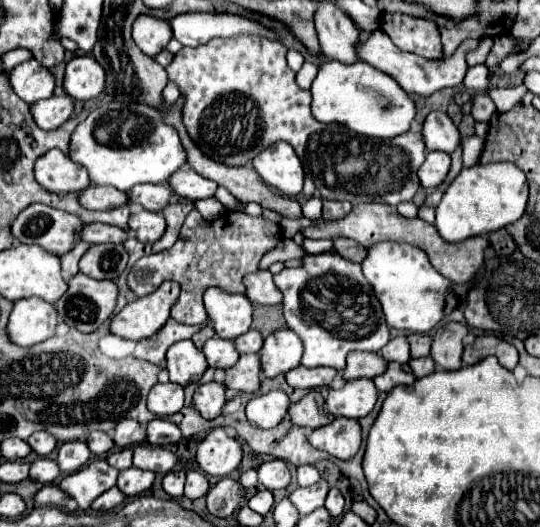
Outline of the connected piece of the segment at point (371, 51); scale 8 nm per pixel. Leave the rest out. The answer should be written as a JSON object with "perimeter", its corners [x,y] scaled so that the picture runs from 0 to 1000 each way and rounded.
{"perimeter":[[[691,59],[687,70],[676,78],[676,82],[665,82],[661,97],[665,97],[665,108],[672,116],[680,116],[683,123],[691,123],[694,131],[724,142],[746,173],[754,173],[757,180],[780,180],[780,184],[798,184],[806,173],[813,169],[824,169],[824,165],[846,165],[854,161],[861,139],[865,139],[865,120],[861,120],[861,101],[872,97],[876,89],[883,89],[883,74],[865,74],[831,112],[817,112],[817,116],[794,116],[794,112],[783,112],[783,108],[772,108],[765,101],[746,101],[743,93],[735,93],[724,74],[706,59]]]}

